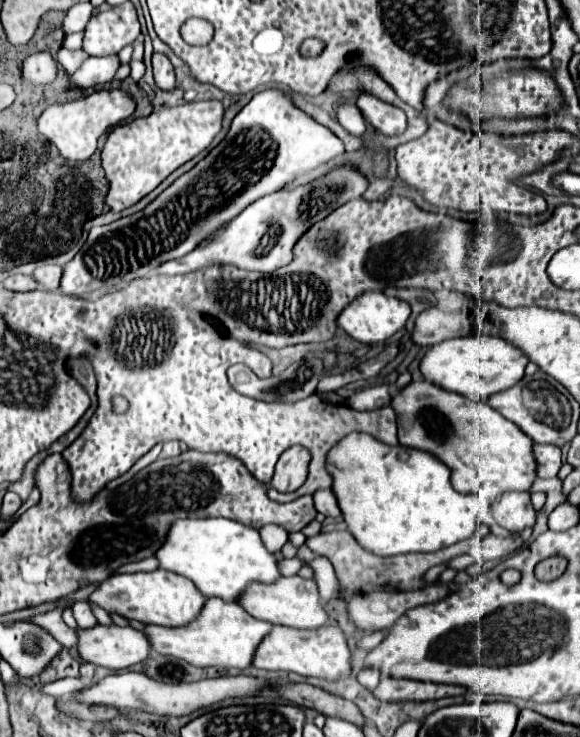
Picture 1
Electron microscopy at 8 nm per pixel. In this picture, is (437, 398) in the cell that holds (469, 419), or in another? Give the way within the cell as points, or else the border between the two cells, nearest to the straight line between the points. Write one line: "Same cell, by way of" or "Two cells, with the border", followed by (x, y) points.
Same cell, by way of (454, 412)

